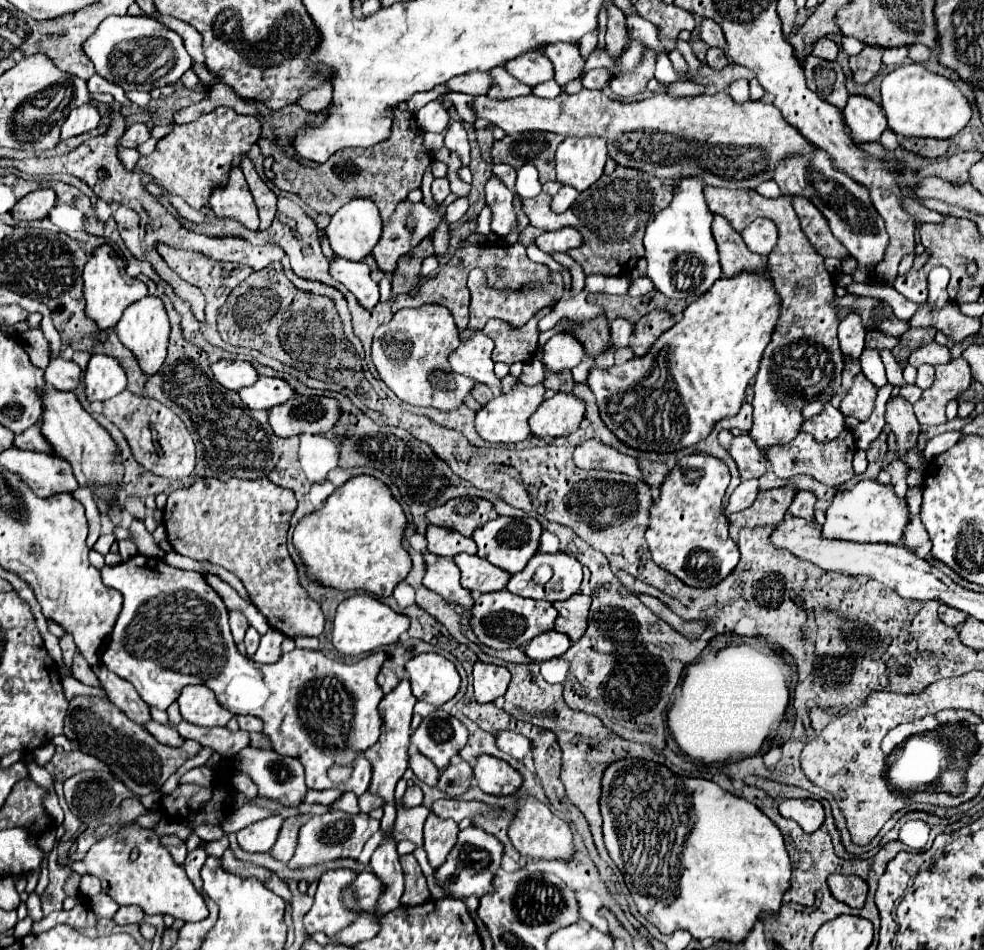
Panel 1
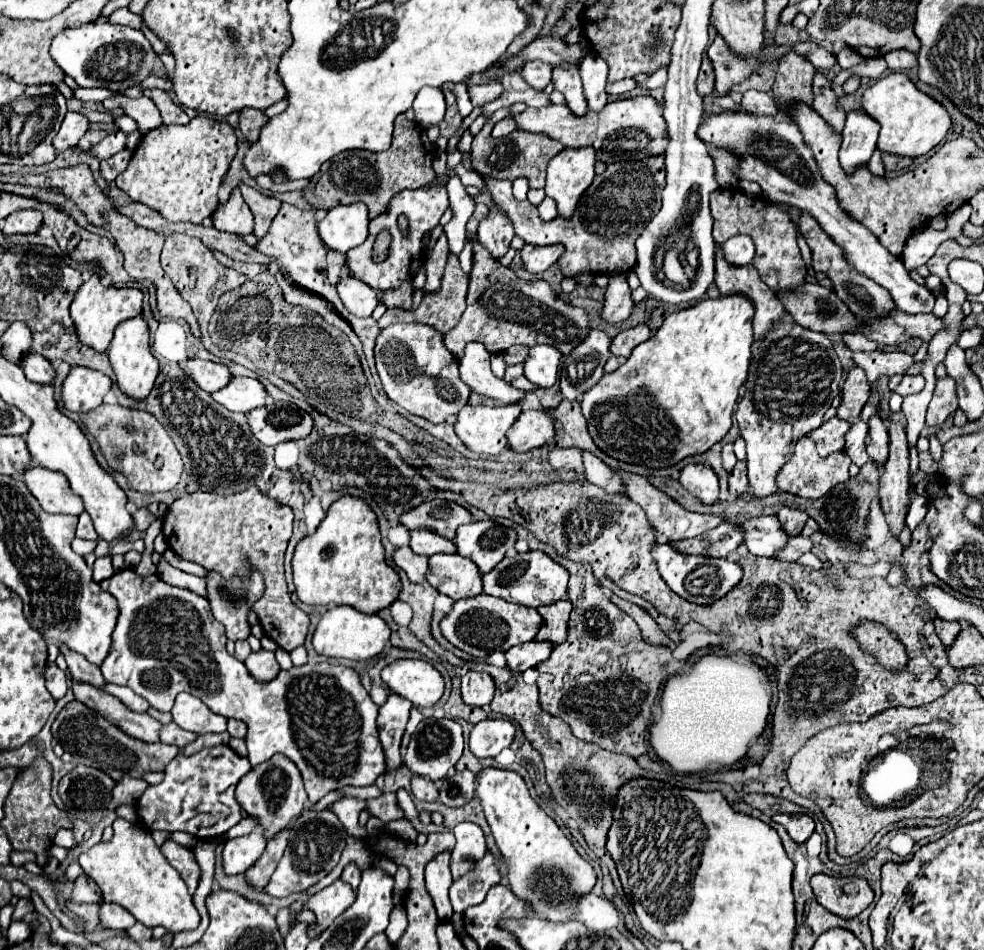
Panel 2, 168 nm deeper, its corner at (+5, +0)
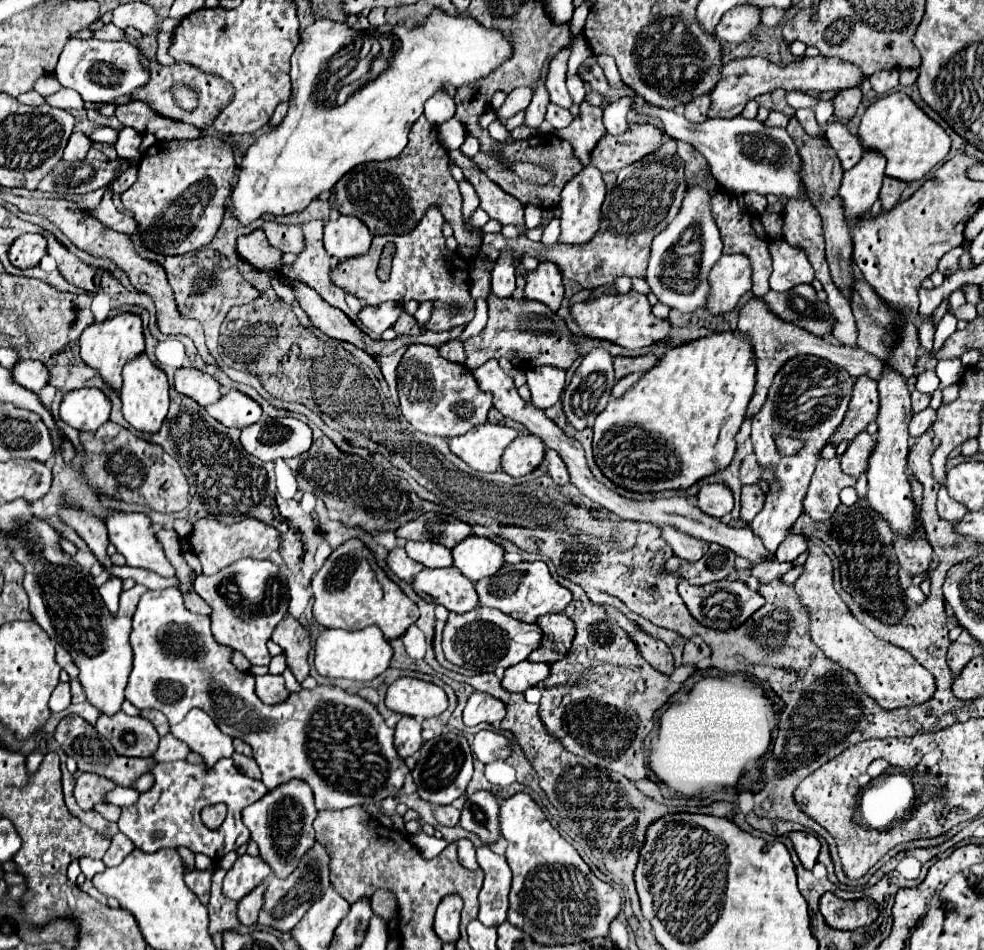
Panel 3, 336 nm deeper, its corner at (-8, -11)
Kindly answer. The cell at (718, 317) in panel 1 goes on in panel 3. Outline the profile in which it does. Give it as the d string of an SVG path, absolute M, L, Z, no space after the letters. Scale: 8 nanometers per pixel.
M721 332L721 334L711 334L707 338L669 348L667 354L659 360L657 366L653 366L649 372L643 374L643 378L633 384L621 400L609 400L605 412L601 412L595 418L593 426L593 458L599 466L599 470L615 484L621 488L627 488L631 492L661 492L661 490L685 490L691 488L695 482L701 478L713 476L721 470L725 470L735 454L735 434L739 432L743 420L745 420L745 408L753 396L753 384L755 384L755 364L753 364L753 348L749 348L749 340L741 340L741 334L737 332Z

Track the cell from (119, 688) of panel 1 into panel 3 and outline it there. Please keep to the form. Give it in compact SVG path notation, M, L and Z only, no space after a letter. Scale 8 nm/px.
M57 644L57 654L55 654L55 662L63 668L63 670L67 670L67 674L71 676L71 678L77 678L77 666L73 664L73 660L71 660L71 656L69 656L69 652L61 646L61 644Z

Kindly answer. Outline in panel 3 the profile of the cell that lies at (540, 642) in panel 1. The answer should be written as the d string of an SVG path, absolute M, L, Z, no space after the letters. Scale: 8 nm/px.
M525 660L525 662L515 664L513 668L505 670L501 686L507 692L525 692L527 688L535 686L537 682L541 682L547 674L549 674L547 664L541 664L541 662L535 664L535 662Z

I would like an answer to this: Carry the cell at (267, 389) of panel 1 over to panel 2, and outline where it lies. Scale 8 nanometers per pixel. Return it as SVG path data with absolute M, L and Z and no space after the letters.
M234 377L224 389L216 391L214 401L226 405L226 409L230 411L240 411L240 413L248 413L256 407L266 405L266 389L264 385L254 379L254 377Z

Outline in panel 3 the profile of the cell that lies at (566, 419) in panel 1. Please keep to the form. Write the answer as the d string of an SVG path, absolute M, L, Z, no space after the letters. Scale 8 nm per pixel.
M523 432L505 448L501 456L501 468L513 478L525 476L541 464L543 452L545 444L541 444L541 440L535 436L529 436L529 432Z

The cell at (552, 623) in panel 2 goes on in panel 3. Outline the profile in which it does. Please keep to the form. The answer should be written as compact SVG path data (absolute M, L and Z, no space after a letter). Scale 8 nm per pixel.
M545 614L539 616L535 622L541 632L541 646L529 654L529 662L545 662L553 664L565 656L571 648L573 640L573 622L565 614Z

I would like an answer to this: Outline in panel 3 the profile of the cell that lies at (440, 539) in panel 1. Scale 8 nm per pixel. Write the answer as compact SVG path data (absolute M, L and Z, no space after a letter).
M433 540L425 542L407 542L405 552L411 560L423 564L425 568L447 568L451 566L451 550Z

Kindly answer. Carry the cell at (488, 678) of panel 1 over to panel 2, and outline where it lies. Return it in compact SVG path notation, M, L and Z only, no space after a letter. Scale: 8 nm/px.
M468 671L462 675L462 701L466 705L484 707L494 699L494 681L488 673Z

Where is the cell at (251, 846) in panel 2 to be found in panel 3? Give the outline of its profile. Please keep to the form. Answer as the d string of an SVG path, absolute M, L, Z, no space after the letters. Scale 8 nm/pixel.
M241 856L233 864L233 868L225 874L223 880L223 896L227 896L233 902L239 902L243 896L247 896L255 886L265 882L269 876L269 866L259 856Z

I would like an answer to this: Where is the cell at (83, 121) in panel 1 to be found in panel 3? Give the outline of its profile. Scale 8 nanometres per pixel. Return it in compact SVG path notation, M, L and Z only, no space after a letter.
M73 132L71 138L69 138L69 144L67 144L67 148L65 148L63 160L67 160L67 162L85 160L89 148L91 148L91 140L89 140L85 134L81 134L81 132Z

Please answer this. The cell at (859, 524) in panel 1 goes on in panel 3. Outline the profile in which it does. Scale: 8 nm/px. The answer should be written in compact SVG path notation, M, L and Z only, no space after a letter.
M775 560L773 562L759 562L759 564L753 564L749 570L737 570L735 578L741 582L747 582L749 578L757 578L759 584L767 584L767 582L781 578L787 570L791 570L791 564L777 564Z

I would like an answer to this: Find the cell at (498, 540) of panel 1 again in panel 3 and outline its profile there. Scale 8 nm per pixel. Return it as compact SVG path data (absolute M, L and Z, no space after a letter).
M469 536L461 540L453 550L453 566L471 582L477 582L485 576L493 576L503 562L503 548L493 544L487 538Z

